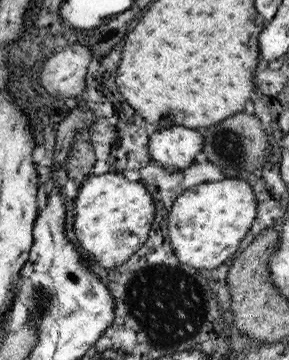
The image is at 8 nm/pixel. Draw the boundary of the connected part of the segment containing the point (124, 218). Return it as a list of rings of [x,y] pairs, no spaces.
[[[118,171],[87,176],[74,199],[74,213],[72,227],[80,247],[104,270],[126,263],[144,245],[157,220],[156,205],[146,186],[126,180]]]

